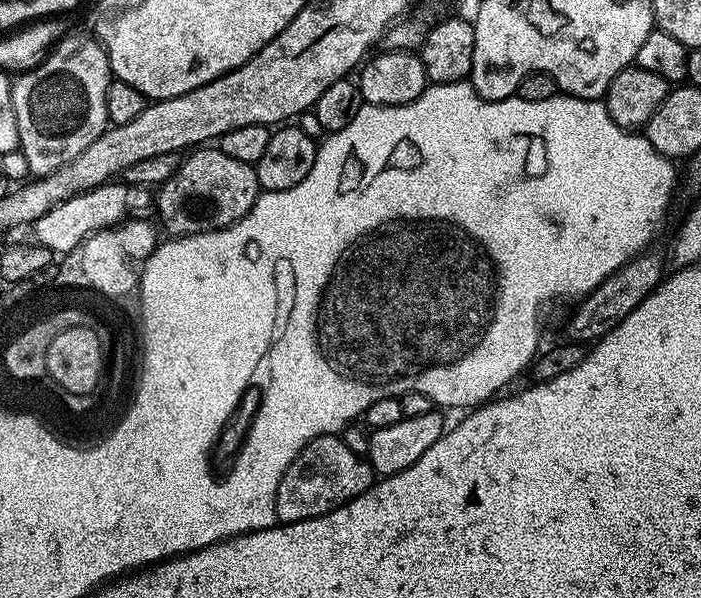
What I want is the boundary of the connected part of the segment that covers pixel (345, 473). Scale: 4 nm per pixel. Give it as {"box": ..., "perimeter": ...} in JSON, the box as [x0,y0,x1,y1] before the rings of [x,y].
{"box":[276,435,374,524],"perimeter":[[[339,435],[314,438],[296,455],[294,462],[290,462],[276,491],[276,519],[279,523],[293,524],[299,520],[313,520],[319,516],[325,516],[327,512],[341,508],[343,504],[348,504],[354,497],[360,496],[367,488],[372,487],[374,473],[371,464],[361,453],[359,456],[346,441],[340,439],[344,438]]]}

